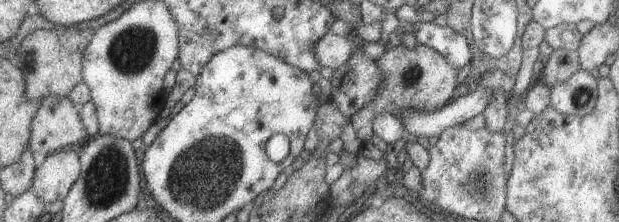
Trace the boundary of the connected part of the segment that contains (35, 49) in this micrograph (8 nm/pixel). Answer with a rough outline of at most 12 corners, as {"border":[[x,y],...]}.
{"border":[[38,29],[20,46],[30,100],[69,97],[95,32]]}

